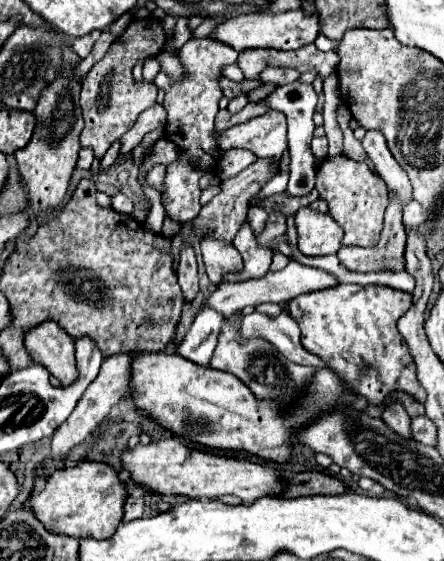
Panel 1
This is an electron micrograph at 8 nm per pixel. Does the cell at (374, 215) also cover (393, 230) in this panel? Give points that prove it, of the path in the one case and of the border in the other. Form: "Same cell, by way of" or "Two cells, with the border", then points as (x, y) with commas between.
Two cells, with the border (343, 245), (349, 247), (370, 247), (377, 244), (377, 241), (380, 239), (384, 227), (385, 213), (389, 206), (389, 191)

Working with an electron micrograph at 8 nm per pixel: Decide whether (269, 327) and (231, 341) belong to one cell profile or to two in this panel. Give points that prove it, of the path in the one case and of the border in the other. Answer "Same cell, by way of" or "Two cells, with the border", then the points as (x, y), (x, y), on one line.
Two cells, with the border (243, 317), (241, 321), (241, 335), (245, 339), (261, 337), (261, 339), (273, 344), (273, 347), (276, 347), (277, 351), (281, 353)

